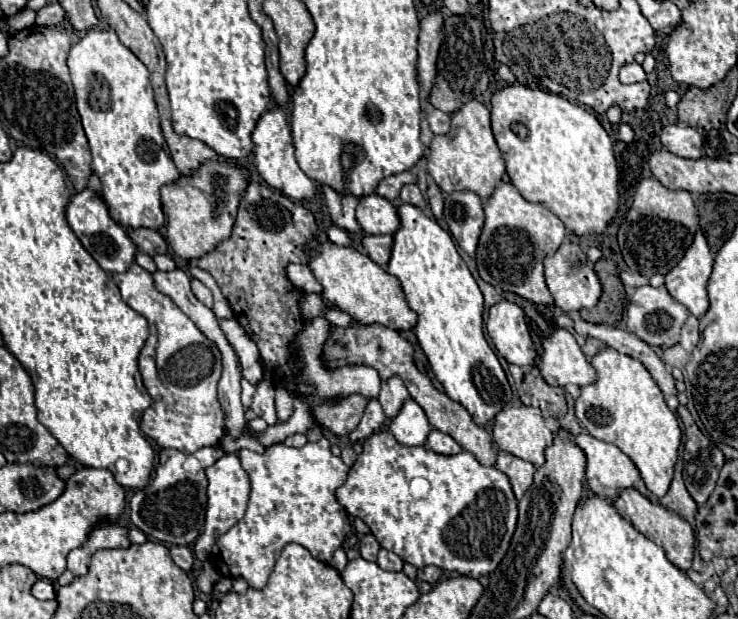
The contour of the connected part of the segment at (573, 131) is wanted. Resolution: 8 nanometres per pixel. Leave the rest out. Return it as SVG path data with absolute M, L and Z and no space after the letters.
M505 86L491 98L491 128L511 184L527 202L549 208L575 236L599 236L619 208L613 142L599 120L569 100L525 86Z

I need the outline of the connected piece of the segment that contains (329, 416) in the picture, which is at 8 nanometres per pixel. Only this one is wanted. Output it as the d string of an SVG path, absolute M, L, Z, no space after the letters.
M349 394L349 398L341 398L341 402L315 404L313 416L317 418L317 424L321 428L337 436L347 436L357 428L367 404L369 398L365 398L363 394Z

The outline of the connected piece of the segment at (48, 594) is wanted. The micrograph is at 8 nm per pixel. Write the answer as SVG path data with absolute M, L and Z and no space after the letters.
M39 578L39 580L33 584L33 596L39 598L39 600L55 600L53 584L51 584L47 578Z

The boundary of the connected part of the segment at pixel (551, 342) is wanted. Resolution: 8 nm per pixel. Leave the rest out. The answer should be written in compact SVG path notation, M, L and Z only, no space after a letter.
M555 330L551 338L543 342L539 372L549 386L561 388L567 384L587 386L597 378L593 366L587 362L573 334L567 330Z

